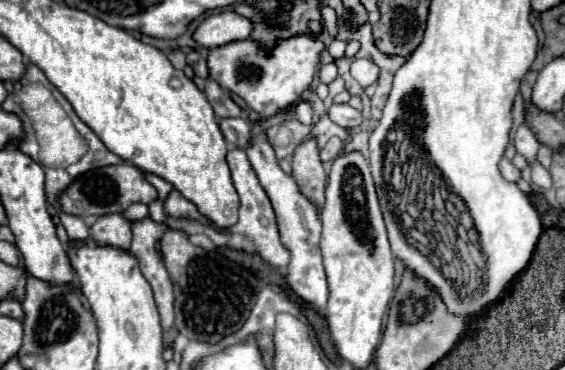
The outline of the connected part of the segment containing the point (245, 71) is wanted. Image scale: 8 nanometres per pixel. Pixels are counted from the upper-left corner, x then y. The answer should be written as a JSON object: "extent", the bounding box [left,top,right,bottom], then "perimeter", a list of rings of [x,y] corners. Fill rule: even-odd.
{"extent":[209,33,321,119],"perimeter":[[[309,33],[279,41],[271,53],[259,51],[257,43],[251,39],[235,41],[209,51],[209,79],[215,79],[223,89],[231,89],[233,93],[241,95],[249,109],[259,113],[261,119],[269,119],[291,105],[305,89],[309,89],[313,75],[319,69],[321,51],[321,39]]]}

